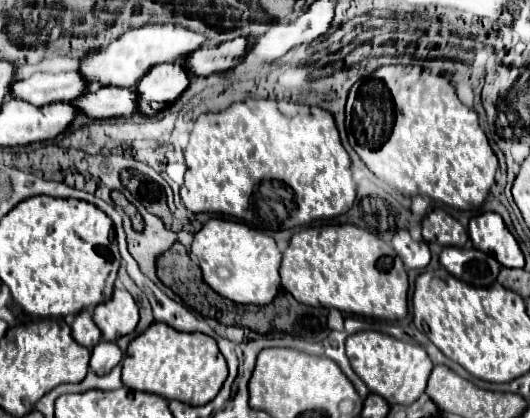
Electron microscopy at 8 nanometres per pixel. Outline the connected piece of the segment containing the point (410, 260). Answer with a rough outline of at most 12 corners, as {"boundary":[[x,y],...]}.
{"boundary":[[408,230],[392,238],[406,268],[426,268],[430,250],[424,240],[412,240]]}

